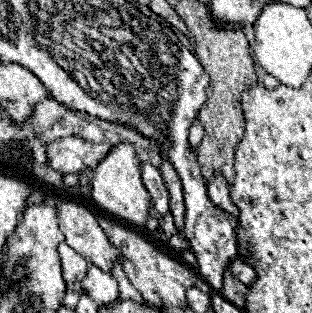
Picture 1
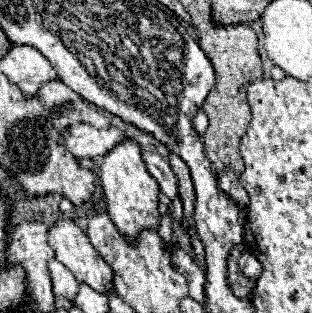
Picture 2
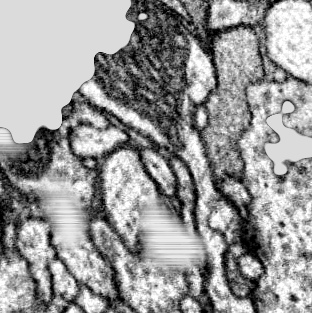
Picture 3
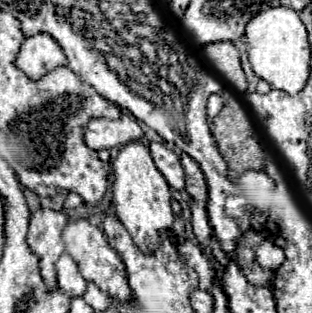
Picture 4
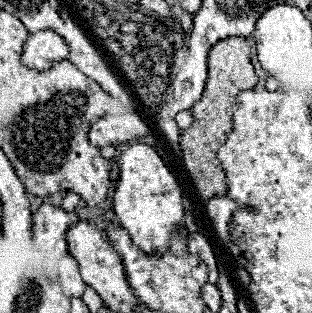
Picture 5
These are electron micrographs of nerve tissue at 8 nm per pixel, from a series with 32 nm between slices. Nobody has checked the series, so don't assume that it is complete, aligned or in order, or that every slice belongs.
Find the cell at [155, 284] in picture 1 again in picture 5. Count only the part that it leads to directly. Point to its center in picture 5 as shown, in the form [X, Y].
[172, 281]

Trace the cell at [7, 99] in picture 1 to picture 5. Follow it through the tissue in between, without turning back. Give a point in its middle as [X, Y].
[44, 48]

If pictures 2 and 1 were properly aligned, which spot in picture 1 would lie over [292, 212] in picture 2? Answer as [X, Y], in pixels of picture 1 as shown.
[286, 222]

